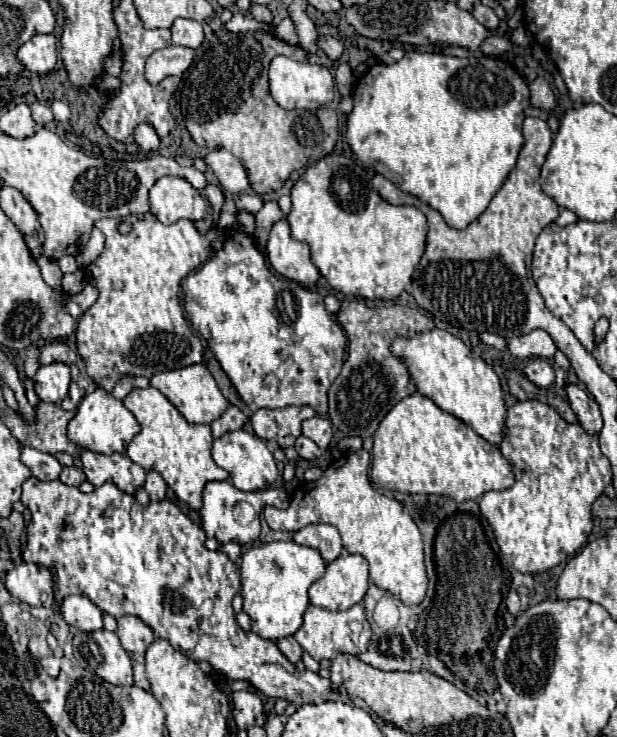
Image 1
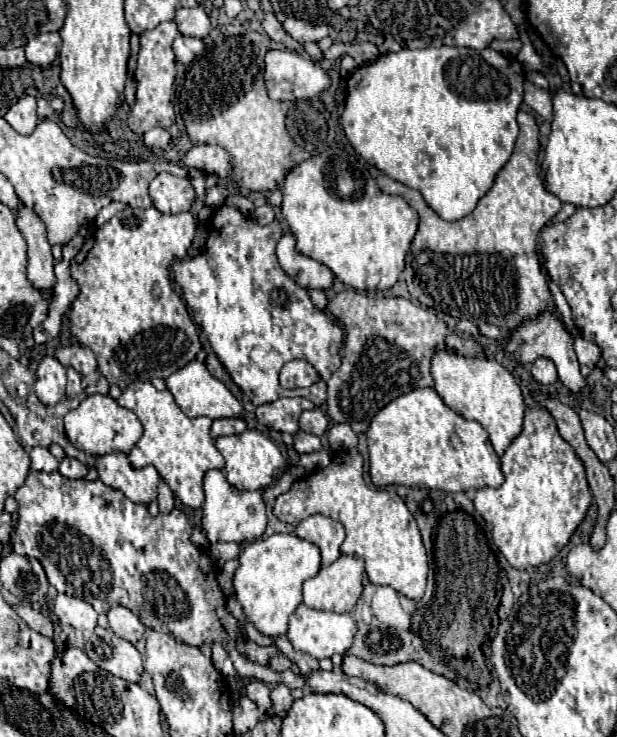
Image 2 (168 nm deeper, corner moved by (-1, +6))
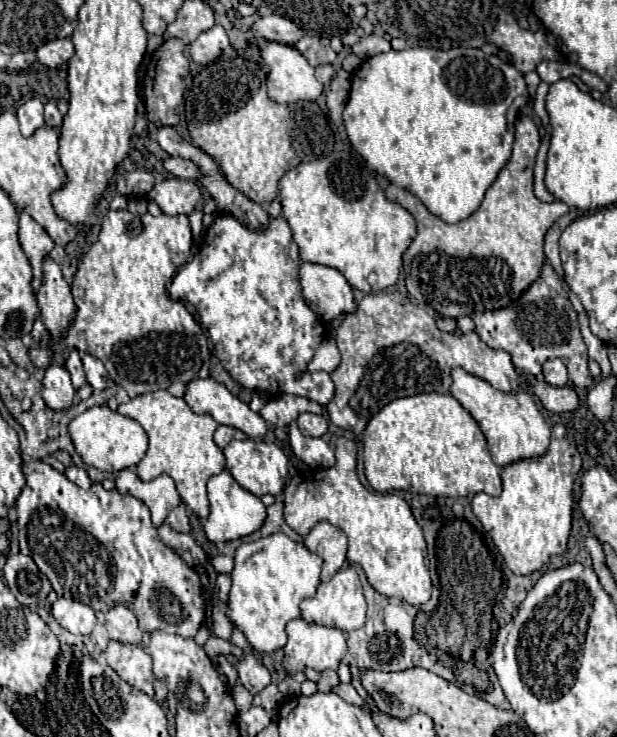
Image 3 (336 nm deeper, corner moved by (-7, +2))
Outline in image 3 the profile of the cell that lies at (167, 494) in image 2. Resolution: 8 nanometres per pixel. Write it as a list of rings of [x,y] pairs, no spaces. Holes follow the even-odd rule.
[[[178,504],[176,508],[172,508],[172,512],[168,514],[168,522],[176,532],[188,532],[188,514],[186,514],[186,504]]]

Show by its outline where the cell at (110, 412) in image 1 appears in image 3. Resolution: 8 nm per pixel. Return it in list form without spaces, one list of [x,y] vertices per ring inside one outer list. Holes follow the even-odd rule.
[[[106,404],[92,406],[86,412],[78,414],[70,422],[70,436],[82,460],[106,472],[118,472],[122,468],[136,468],[136,464],[144,458],[148,450],[148,436],[144,428],[136,420],[110,410]]]

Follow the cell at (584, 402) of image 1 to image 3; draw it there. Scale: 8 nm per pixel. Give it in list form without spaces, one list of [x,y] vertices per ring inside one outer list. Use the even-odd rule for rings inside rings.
[[[544,264],[540,278],[514,302],[510,308],[482,312],[472,316],[476,334],[494,350],[504,350],[512,356],[512,364],[524,374],[540,374],[540,360],[560,358],[568,368],[568,378],[576,388],[590,388],[592,376],[588,372],[588,354],[580,336],[576,312],[572,310],[566,292],[560,286],[556,272]]]

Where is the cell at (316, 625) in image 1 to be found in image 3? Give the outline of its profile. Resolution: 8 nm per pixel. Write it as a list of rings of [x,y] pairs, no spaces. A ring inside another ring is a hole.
[[[296,618],[296,620],[288,622],[286,632],[288,632],[288,642],[284,646],[284,668],[290,672],[302,672],[304,668],[314,668],[314,670],[332,668],[332,670],[336,670],[346,654],[346,648],[348,648],[346,632],[342,632],[340,628],[334,628],[334,626],[306,622],[304,618]]]

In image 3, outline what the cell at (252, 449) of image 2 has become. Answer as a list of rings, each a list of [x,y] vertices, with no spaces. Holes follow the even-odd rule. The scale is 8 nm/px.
[[[252,438],[232,440],[224,448],[224,456],[226,456],[226,470],[242,488],[252,492],[254,496],[264,496],[264,494],[278,496],[284,490],[284,482],[288,478],[288,458],[276,444],[268,444],[262,440],[256,442]]]

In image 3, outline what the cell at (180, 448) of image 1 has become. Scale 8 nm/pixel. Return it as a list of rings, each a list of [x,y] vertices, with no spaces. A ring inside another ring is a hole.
[[[168,390],[140,394],[128,400],[126,404],[120,404],[118,412],[140,422],[140,426],[146,430],[150,440],[146,456],[136,466],[136,474],[144,482],[154,480],[158,474],[172,476],[182,502],[204,522],[208,518],[206,482],[210,476],[220,474],[226,466],[226,458],[222,450],[212,440],[218,422],[210,416],[194,414],[182,398],[174,398]]]

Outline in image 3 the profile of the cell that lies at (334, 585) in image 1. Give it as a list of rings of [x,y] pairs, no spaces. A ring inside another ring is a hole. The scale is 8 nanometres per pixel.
[[[352,566],[340,568],[328,582],[320,582],[314,598],[302,600],[300,610],[302,610],[302,618],[306,622],[336,626],[344,632],[352,632],[356,628],[362,628],[364,618],[366,618],[366,602],[364,602],[362,584],[358,580],[358,572]]]

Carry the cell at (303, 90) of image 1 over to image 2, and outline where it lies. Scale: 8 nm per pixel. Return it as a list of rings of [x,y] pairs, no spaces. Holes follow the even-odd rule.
[[[280,48],[265,55],[264,80],[272,100],[314,98],[328,88],[328,74],[320,64]]]

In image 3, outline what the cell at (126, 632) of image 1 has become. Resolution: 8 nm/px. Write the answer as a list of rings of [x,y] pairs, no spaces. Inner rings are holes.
[[[114,606],[106,612],[106,630],[112,640],[126,644],[142,644],[142,630],[136,616],[126,606]]]

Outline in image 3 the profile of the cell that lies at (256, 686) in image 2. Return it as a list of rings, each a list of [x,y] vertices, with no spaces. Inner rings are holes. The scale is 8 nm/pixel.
[[[248,654],[244,660],[238,662],[238,680],[252,696],[256,696],[270,684],[270,674],[254,654]]]

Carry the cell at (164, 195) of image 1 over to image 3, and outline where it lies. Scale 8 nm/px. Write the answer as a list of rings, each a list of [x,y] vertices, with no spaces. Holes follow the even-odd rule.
[[[166,178],[162,182],[158,182],[152,192],[150,192],[150,200],[154,200],[164,214],[170,216],[178,216],[184,212],[184,204],[190,192],[190,212],[196,208],[198,200],[200,200],[200,188],[196,182],[188,182],[182,178]]]

